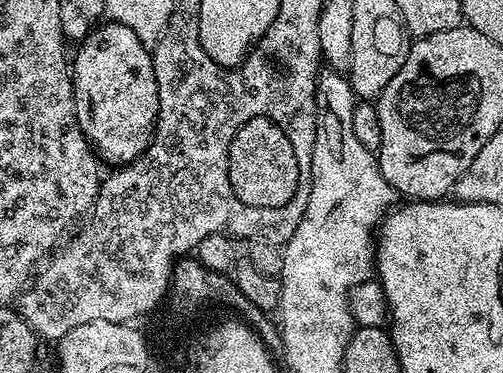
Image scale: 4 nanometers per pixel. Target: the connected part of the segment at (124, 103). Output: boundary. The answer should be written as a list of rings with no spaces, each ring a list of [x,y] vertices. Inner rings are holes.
[[[108,20],[107,25],[104,23],[96,24],[90,33],[82,40],[78,42],[75,57],[73,53],[73,84],[75,87],[75,110],[77,111],[77,119],[79,120],[79,126],[81,131],[91,142],[92,146],[101,154],[103,152],[102,160],[108,161],[108,166],[118,167],[120,165],[126,165],[135,160],[140,153],[146,149],[148,142],[152,136],[152,128],[155,124],[155,117],[158,115],[158,95],[157,95],[157,79],[155,78],[155,68],[151,62],[151,53],[148,46],[141,39],[137,39],[137,35],[133,35],[133,31],[129,31],[129,27],[125,27],[121,23]]]

